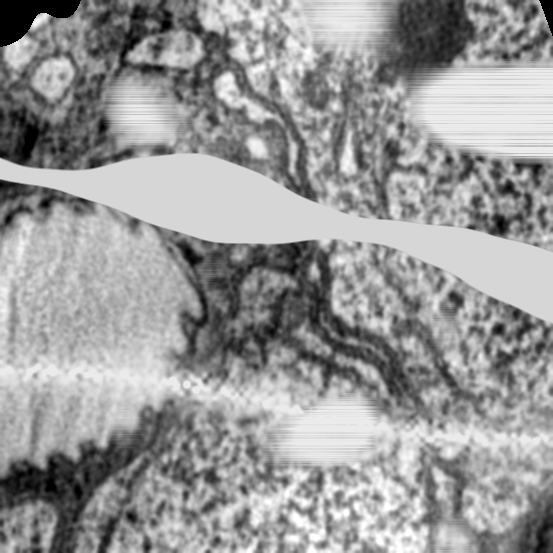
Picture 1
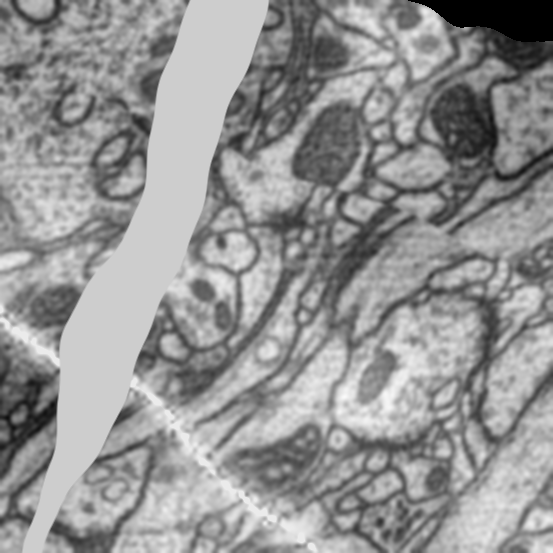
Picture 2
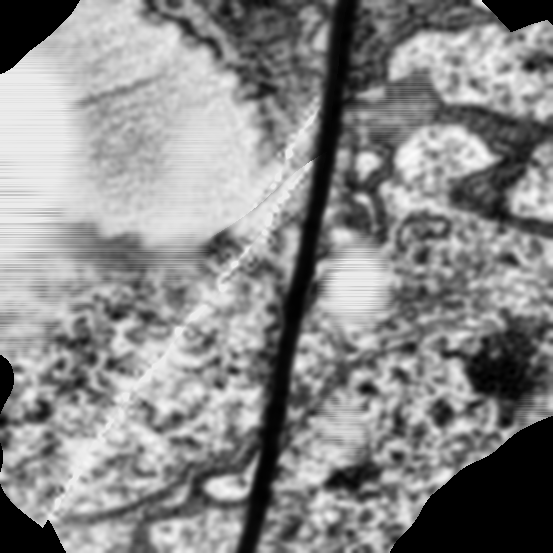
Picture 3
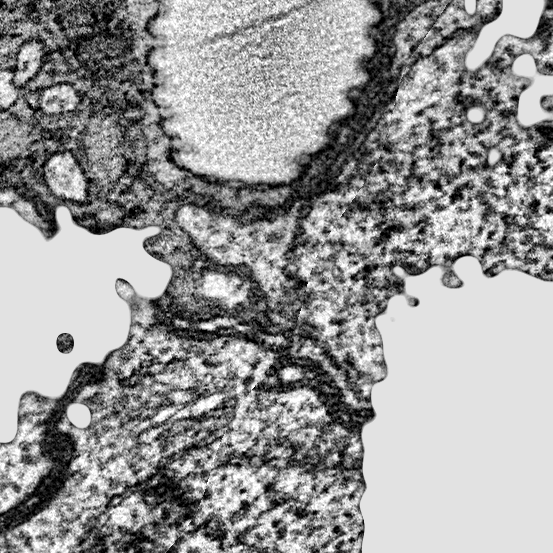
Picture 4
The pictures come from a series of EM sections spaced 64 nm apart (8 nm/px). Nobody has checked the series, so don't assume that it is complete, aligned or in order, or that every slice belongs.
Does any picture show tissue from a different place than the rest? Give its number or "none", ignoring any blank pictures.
2

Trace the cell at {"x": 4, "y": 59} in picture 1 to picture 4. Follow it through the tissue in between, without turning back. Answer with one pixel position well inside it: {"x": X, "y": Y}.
{"x": 28, "y": 57}

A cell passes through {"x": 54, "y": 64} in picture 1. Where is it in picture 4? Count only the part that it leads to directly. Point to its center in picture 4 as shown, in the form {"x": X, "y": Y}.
{"x": 56, "y": 98}

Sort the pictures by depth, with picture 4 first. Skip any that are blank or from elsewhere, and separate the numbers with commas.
4, 3, 1

